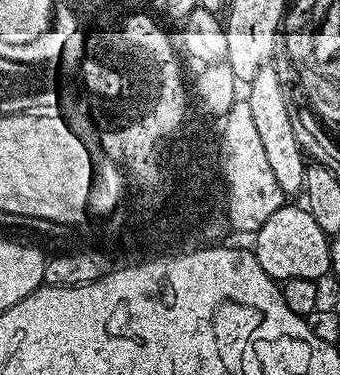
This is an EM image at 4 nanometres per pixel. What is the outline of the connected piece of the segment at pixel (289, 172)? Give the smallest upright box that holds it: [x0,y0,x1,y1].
[245,63,308,195]

